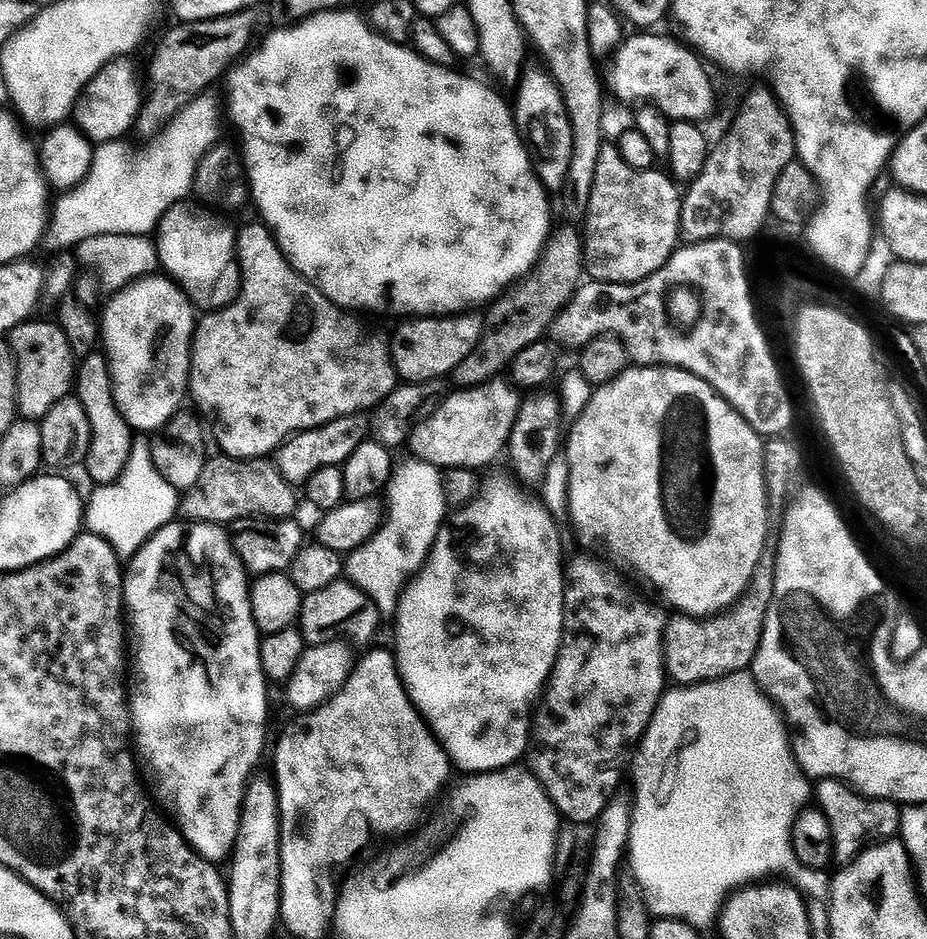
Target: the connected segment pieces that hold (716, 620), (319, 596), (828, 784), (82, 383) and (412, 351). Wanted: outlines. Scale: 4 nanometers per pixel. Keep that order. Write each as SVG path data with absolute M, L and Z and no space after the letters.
M761 566L757 568L747 592L726 611L707 618L681 615L676 618L680 620L673 619L666 629L665 673L669 677L676 676L677 685L691 686L704 684L707 680L721 680L724 676L751 669L752 660L762 642L775 577L775 567Z
M341 578L326 586L324 590L314 590L304 596L300 607L298 629L305 645L318 645L345 641L349 645L368 644L376 636L382 617L378 606L355 584Z
M843 780L819 781L814 788L814 800L830 826L832 851L837 861L851 862L865 848L893 839L899 833L901 805L892 800L875 800L873 796L862 796Z
M89 351L88 357L79 361L76 370L74 395L80 399L86 410L86 418L90 422L92 441L88 447L86 469L88 476L93 480L93 485L112 484L124 472L126 462L130 458L130 450L134 433L132 428L122 418L112 393L112 372L108 369L108 357L103 351Z
M460 314L408 318L405 319L405 324L397 326L392 340L390 336L390 351L392 353L392 362L396 366L401 381L430 381L451 377L454 369L476 349L477 344L480 343L482 327L480 328L479 322L474 317L458 315Z

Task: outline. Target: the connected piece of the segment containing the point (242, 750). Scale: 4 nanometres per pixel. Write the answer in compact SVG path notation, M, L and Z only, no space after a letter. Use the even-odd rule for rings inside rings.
M173 522L167 524L165 528L155 532L155 534L137 550L135 556L127 561L126 571L124 573L124 607L126 609L126 620L130 625L131 643L132 640L136 643L136 672L141 676L140 692L135 693L133 691L130 696L130 715L132 718L134 744L138 749L139 759L143 761L143 763L145 760L145 762L148 763L149 770L152 771L152 788L150 784L150 792L154 797L155 803L159 805L161 809L169 808L169 810L176 815L176 817L174 817L174 823L176 827L180 829L180 833L184 835L184 839L187 840L188 845L191 846L203 860L211 860L213 862L221 862L220 860L227 861L233 853L233 848L236 844L236 839L238 838L239 820L243 810L244 796L247 793L248 785L254 776L252 771L259 766L260 759L264 756L264 743L268 740L268 688L270 688L270 681L267 676L264 675L262 658L260 657L262 633L257 630L256 623L254 622L254 614L252 613L250 576L245 569L244 563L238 558L238 554L232 548L232 536L229 535L229 533L226 534L224 532L227 531L225 531L225 529L219 524L194 524L191 522Z

